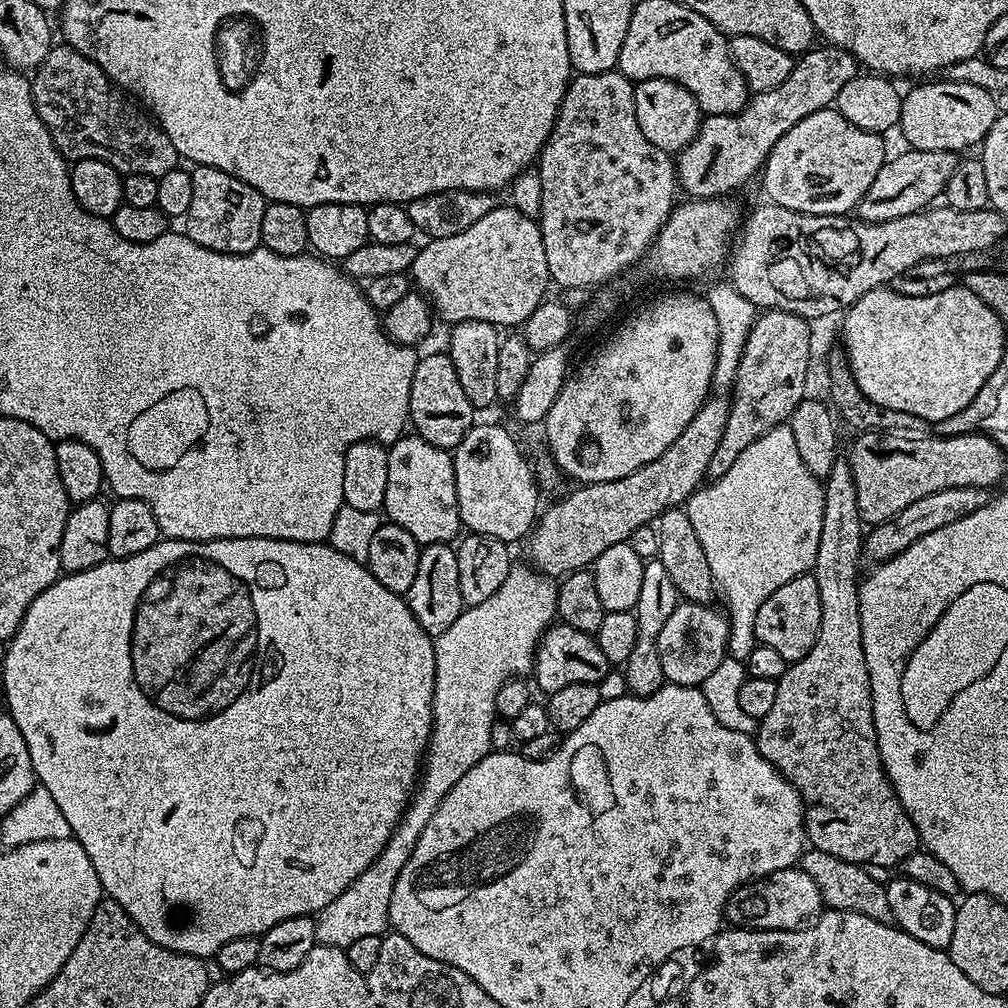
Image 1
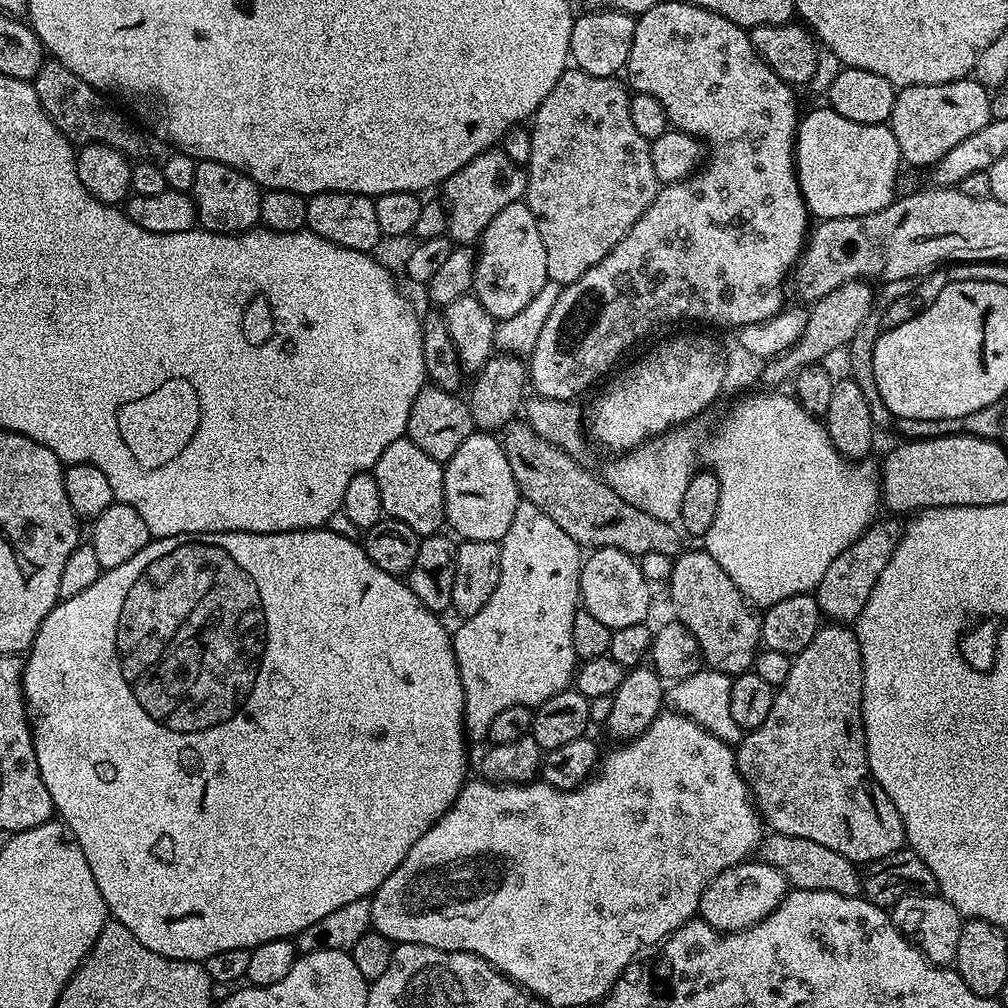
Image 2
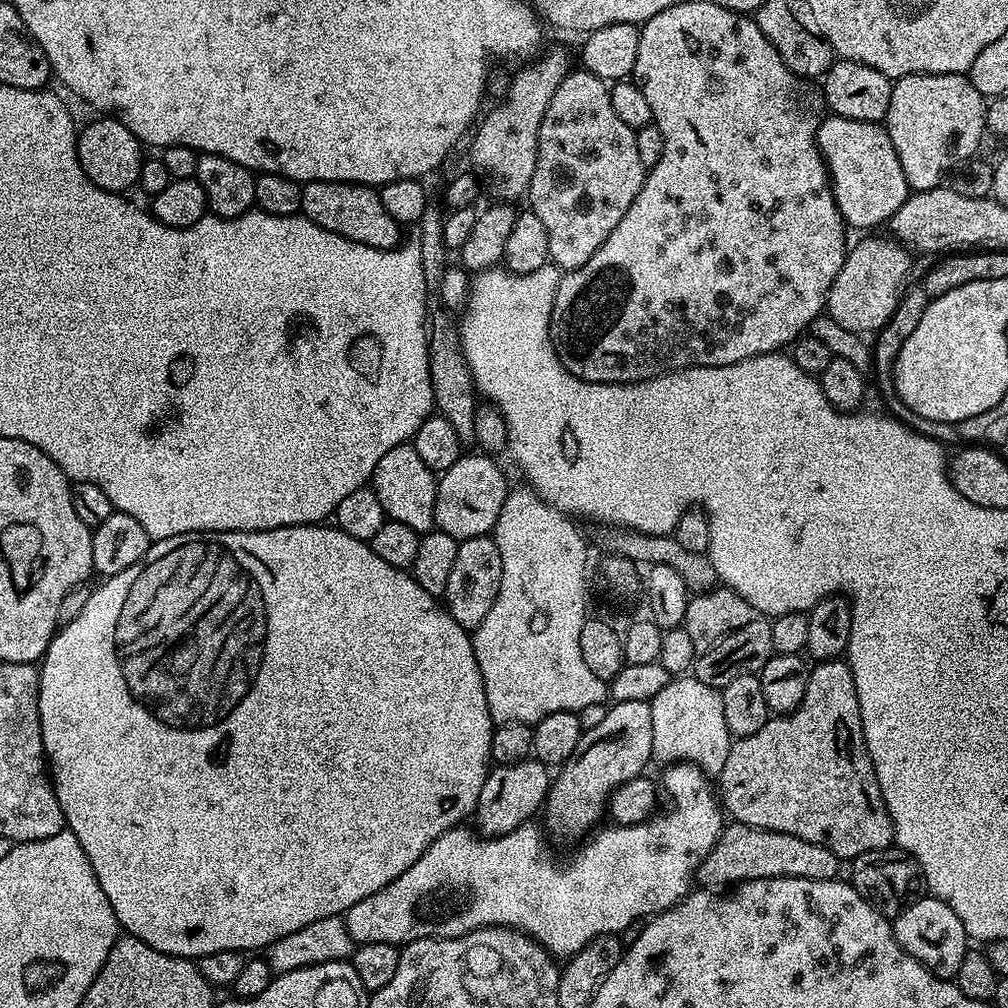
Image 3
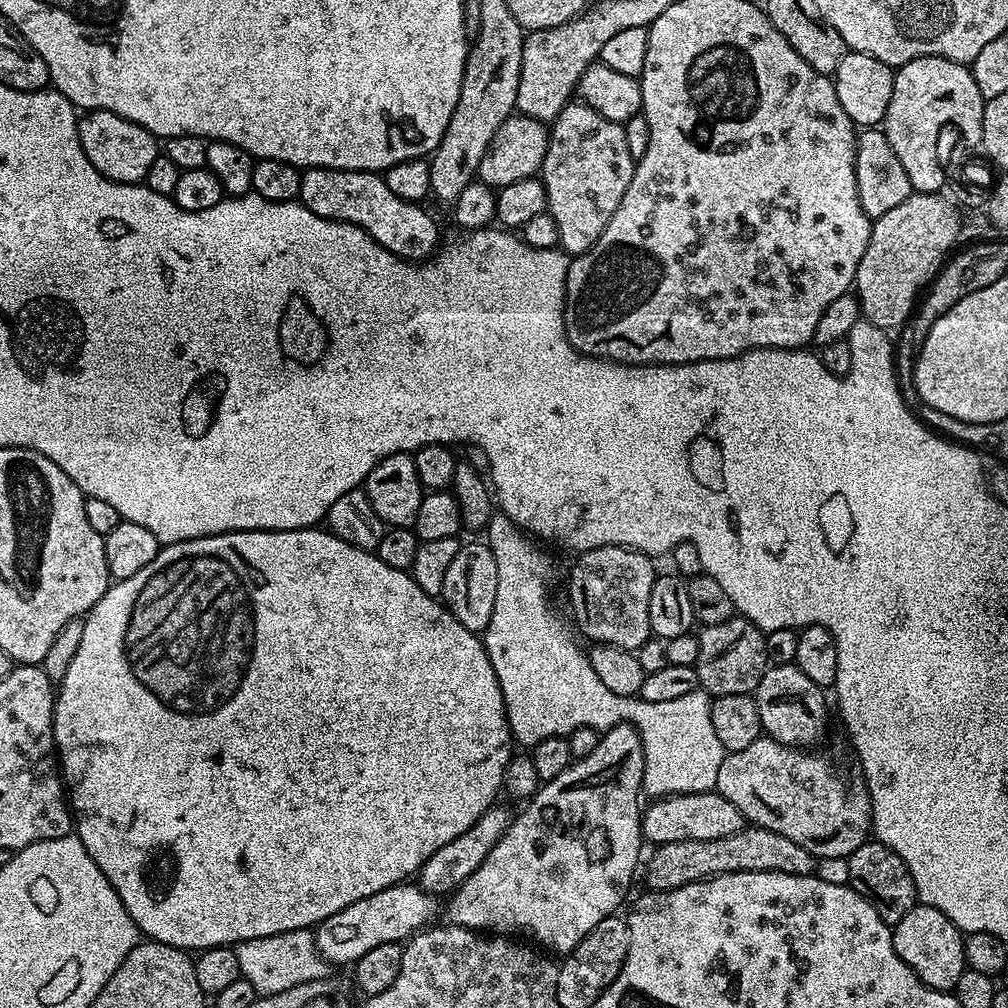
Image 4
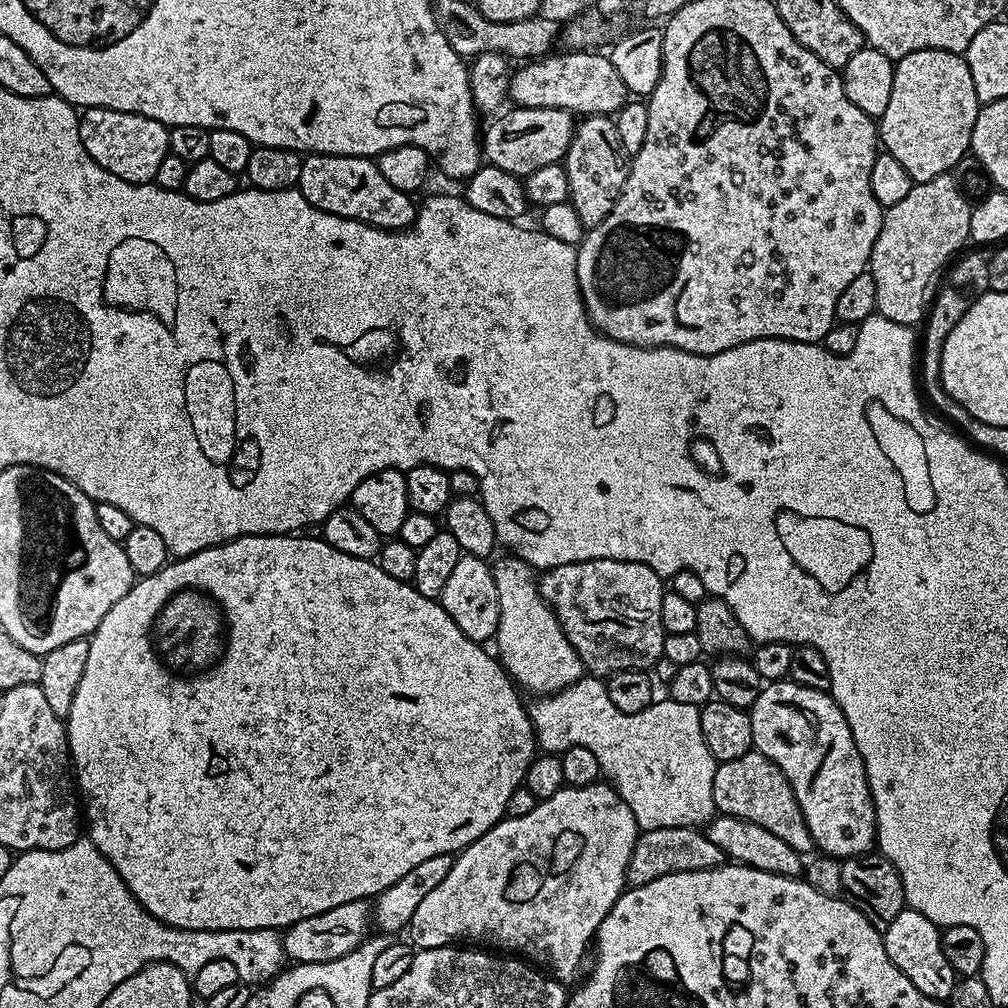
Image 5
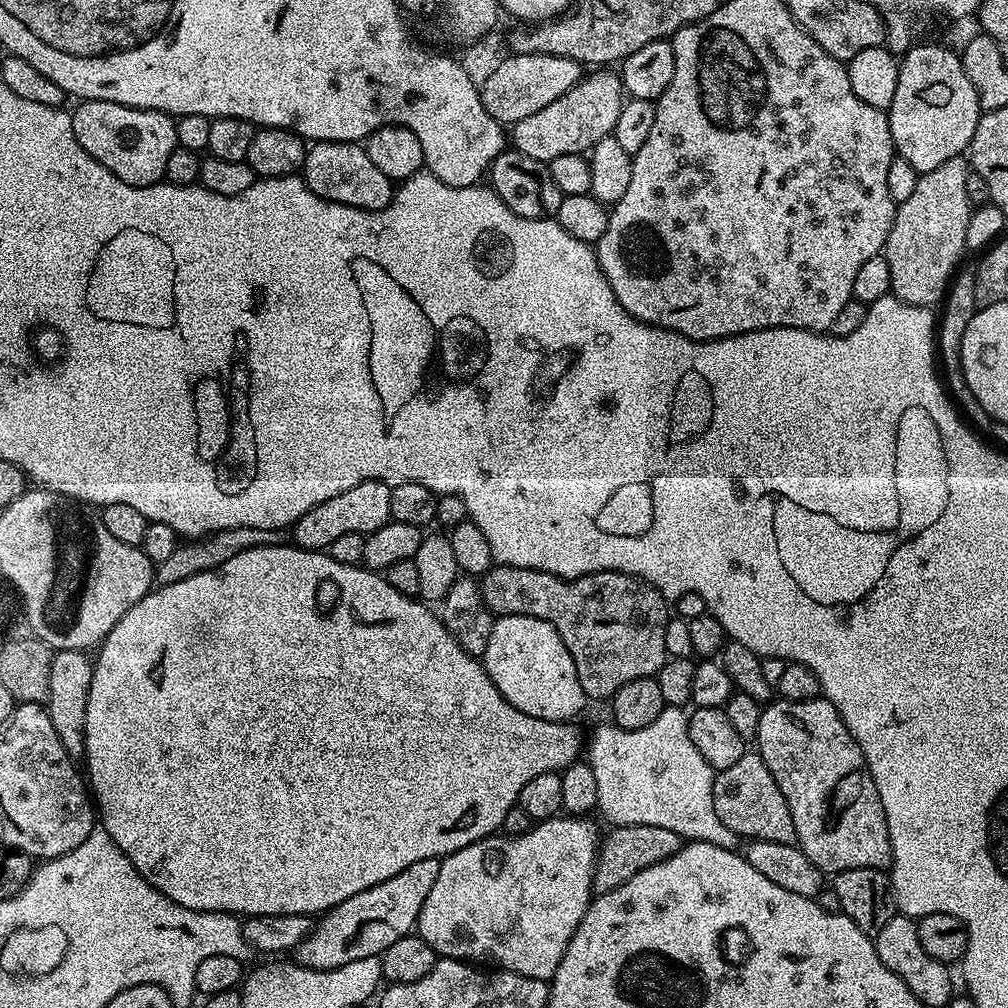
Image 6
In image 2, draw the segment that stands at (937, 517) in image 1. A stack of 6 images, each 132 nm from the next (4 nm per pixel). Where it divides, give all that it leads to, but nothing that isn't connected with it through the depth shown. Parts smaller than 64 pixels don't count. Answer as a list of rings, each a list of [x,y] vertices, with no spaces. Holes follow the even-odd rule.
[[[884,520],[881,524],[873,523],[851,546],[842,550],[842,554],[838,554],[834,562],[830,562],[826,574],[822,574],[822,582],[818,582],[814,589],[816,601],[825,621],[845,626],[855,625],[866,602],[870,602],[870,594],[882,570],[886,570],[886,562],[890,562],[896,541],[901,535],[901,529],[896,529],[896,524],[892,520]]]

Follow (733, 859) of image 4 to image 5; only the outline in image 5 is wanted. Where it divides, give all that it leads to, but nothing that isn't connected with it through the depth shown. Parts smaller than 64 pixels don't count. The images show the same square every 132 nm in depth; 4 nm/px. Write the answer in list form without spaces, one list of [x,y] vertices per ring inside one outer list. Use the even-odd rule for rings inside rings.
[[[699,827],[641,831],[636,838],[634,854],[630,854],[630,862],[626,866],[626,884],[628,888],[646,886],[646,882],[654,882],[654,878],[662,878],[666,874],[710,870],[725,860],[722,850],[718,850],[718,846],[710,842],[707,831]]]

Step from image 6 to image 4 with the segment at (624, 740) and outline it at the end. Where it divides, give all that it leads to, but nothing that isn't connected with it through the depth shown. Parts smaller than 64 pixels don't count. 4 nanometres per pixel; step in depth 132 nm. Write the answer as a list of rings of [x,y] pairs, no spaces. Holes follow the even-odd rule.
[[[493,514],[486,535],[488,549],[494,554],[494,562],[498,562],[498,591],[494,594],[494,614],[490,614],[490,622],[482,633],[482,639],[490,666],[494,666],[494,674],[498,674],[498,686],[502,690],[508,729],[512,732],[513,741],[517,745],[525,744],[525,749],[530,750],[546,738],[567,738],[579,728],[592,728],[603,734],[619,724],[633,724],[644,747],[643,791],[647,795],[649,792],[649,797],[713,791],[718,778],[718,766],[722,766],[726,755],[722,742],[718,742],[718,734],[714,734],[713,697],[703,690],[697,690],[682,698],[674,698],[671,702],[646,702],[634,696],[619,696],[611,692],[598,679],[598,674],[594,674],[587,651],[576,645],[577,637],[568,633],[563,618],[551,604],[552,579],[556,576],[556,568],[551,558],[543,552],[545,549],[503,514]]]

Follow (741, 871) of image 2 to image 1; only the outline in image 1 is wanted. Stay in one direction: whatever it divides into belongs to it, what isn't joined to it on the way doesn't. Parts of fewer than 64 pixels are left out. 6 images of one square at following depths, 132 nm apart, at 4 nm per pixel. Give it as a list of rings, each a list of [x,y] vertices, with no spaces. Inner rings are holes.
[[[793,866],[736,888],[725,904],[725,919],[736,928],[758,928],[766,931],[794,929],[813,919],[821,911],[823,904],[818,886],[811,881],[808,874],[798,866]]]

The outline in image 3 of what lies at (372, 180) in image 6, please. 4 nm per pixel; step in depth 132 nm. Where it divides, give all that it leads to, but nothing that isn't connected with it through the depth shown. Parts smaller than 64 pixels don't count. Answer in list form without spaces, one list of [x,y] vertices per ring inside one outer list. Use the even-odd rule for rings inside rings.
[[[307,181],[302,187],[300,212],[310,222],[322,226],[322,230],[342,234],[354,242],[362,242],[378,250],[390,250],[401,243],[401,225],[397,224],[394,218],[390,218],[390,214],[386,214],[386,206],[382,206],[379,191],[367,184]]]

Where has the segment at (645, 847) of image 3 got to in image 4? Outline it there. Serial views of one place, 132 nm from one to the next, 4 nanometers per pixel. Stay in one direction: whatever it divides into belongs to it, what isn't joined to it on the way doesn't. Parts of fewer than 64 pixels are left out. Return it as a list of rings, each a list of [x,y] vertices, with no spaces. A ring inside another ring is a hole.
[[[412,882],[378,890],[378,894],[370,894],[370,898],[361,898],[359,902],[350,902],[346,910],[338,910],[338,914],[330,914],[330,918],[316,925],[316,945],[329,965],[355,965],[356,960],[374,950],[374,946],[400,944],[429,927],[435,921],[432,919],[436,916],[436,900],[433,893],[425,892]]]

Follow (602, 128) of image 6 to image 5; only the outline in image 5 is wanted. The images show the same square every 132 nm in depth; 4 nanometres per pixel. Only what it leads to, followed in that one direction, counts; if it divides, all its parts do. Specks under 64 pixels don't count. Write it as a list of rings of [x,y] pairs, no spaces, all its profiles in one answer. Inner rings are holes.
[[[513,107],[512,112],[505,116],[497,115],[492,125],[482,132],[482,156],[487,163],[498,166],[498,170],[506,170],[510,174],[521,178],[534,174],[534,170],[539,170],[542,166],[559,164],[563,161],[568,152],[570,142],[576,133],[577,121],[573,113],[561,108],[518,108]]]

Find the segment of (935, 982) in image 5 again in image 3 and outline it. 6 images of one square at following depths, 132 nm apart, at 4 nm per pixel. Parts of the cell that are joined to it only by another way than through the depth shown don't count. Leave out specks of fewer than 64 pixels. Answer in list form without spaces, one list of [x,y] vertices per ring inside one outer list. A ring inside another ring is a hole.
[[[931,894],[916,900],[908,908],[903,908],[892,920],[892,933],[898,946],[902,946],[906,954],[922,962],[922,966],[926,966],[943,980],[955,978],[958,966],[962,966],[962,958],[970,950],[970,937],[962,922],[958,922],[958,914],[954,914],[954,910],[946,906],[946,902]]]

